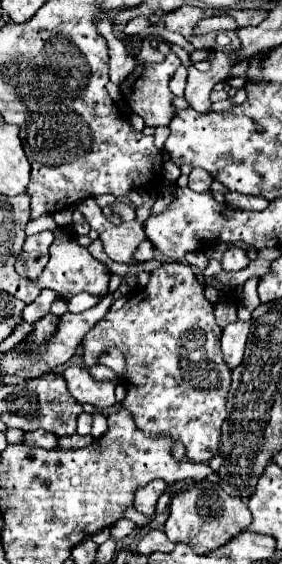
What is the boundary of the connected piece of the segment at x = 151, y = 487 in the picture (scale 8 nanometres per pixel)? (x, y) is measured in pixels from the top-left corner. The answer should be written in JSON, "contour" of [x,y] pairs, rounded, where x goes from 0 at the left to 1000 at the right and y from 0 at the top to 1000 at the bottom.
{"contour":[[[535,853],[528,860],[479,874],[475,897],[511,913],[550,913],[550,892],[564,878],[592,867],[585,853]]]}

